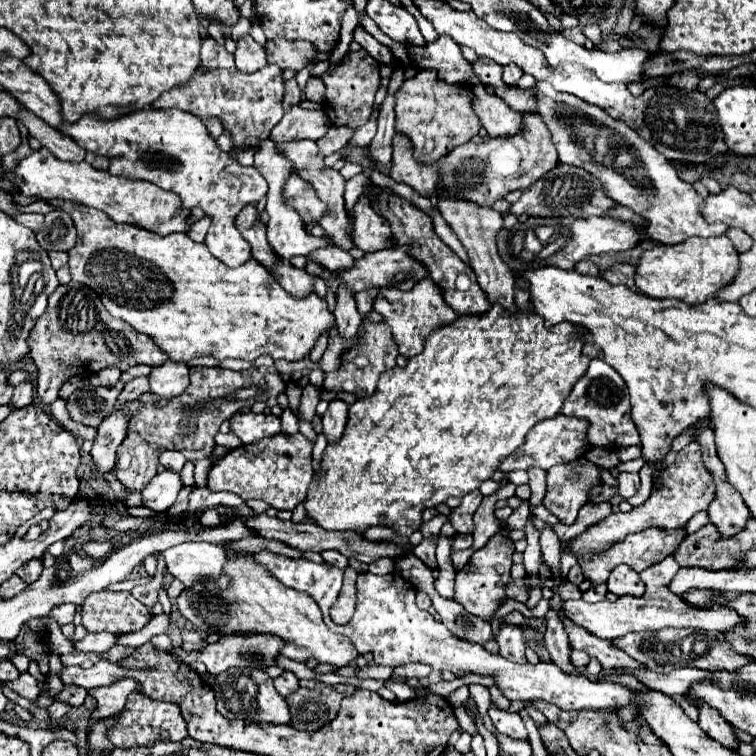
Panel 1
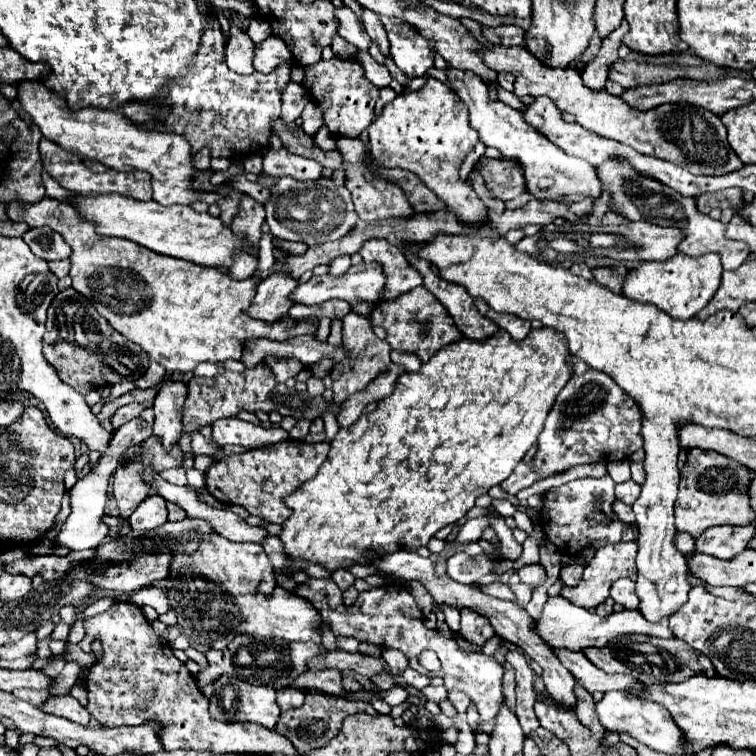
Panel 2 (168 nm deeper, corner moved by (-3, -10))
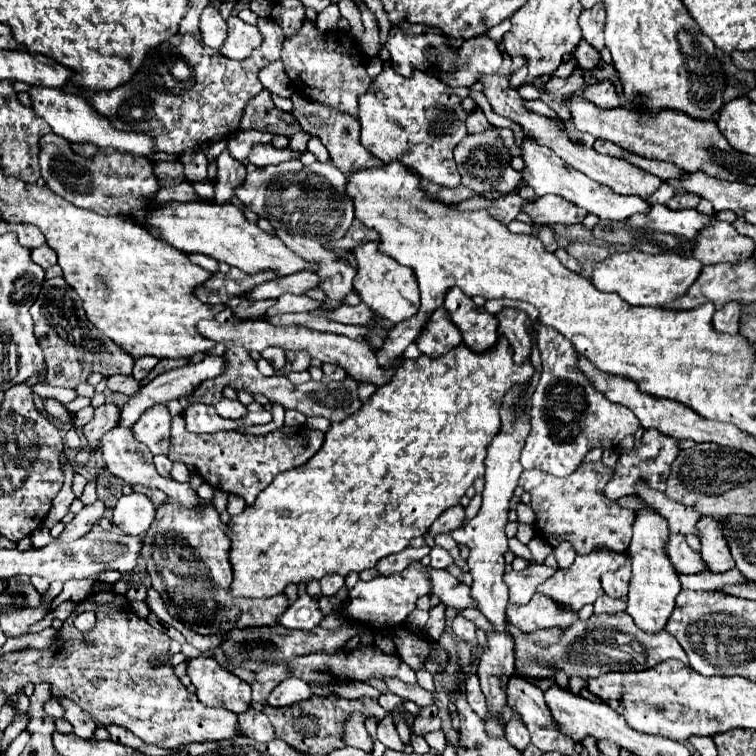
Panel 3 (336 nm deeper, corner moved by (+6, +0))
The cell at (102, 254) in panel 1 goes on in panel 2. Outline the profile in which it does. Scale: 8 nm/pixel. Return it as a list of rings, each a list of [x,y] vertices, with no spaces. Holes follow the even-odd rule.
[[[42,198],[36,204],[24,204],[24,202],[8,202],[6,214],[10,220],[26,222],[30,228],[50,226],[54,232],[58,232],[64,242],[72,248],[70,254],[70,278],[72,288],[80,292],[84,298],[88,298],[98,314],[110,322],[110,326],[128,338],[134,344],[140,344],[142,350],[148,354],[150,360],[162,364],[170,374],[186,374],[192,372],[200,362],[224,362],[228,358],[240,360],[244,342],[250,338],[270,338],[270,340],[284,340],[288,336],[300,336],[300,334],[316,334],[318,320],[310,318],[308,322],[294,322],[290,316],[286,316],[284,322],[258,322],[256,318],[250,318],[246,314],[246,306],[250,306],[254,298],[254,290],[258,286],[258,280],[246,278],[246,280],[232,280],[220,270],[214,268],[200,268],[192,262],[168,258],[162,254],[156,254],[144,246],[138,246],[132,240],[126,238],[114,238],[114,236],[102,236],[96,232],[96,226],[88,220],[84,220],[78,210],[74,210],[70,204]]]

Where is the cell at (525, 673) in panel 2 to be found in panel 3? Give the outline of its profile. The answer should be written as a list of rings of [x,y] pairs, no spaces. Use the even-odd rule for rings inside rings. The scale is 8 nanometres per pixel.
[[[513,710],[513,718],[507,722],[505,726],[507,730],[507,740],[517,748],[517,750],[523,750],[527,744],[529,744],[529,730],[525,728],[525,722],[521,720],[521,716]]]

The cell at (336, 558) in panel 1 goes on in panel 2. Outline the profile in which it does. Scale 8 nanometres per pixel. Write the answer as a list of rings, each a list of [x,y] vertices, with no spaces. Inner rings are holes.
[[[336,570],[336,572],[332,574],[332,578],[334,578],[334,582],[340,586],[342,592],[344,592],[346,588],[350,588],[350,586],[354,584],[354,580],[356,580],[348,570]]]

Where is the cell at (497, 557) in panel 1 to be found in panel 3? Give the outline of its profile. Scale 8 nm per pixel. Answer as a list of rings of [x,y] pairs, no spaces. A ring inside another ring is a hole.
[[[457,614],[455,620],[451,622],[451,630],[459,640],[465,640],[465,642],[473,642],[475,640],[475,632],[477,632],[475,624],[471,620],[465,620],[461,614]]]

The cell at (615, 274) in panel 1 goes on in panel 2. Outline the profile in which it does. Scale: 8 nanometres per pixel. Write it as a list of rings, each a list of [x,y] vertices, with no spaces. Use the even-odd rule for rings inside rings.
[[[614,264],[614,266],[598,266],[594,268],[594,280],[600,282],[602,286],[608,286],[612,292],[620,292],[620,286],[626,278],[626,266],[624,264]]]

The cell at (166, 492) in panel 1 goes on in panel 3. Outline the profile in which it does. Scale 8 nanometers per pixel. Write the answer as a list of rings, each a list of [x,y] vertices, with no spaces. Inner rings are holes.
[[[129,494],[121,496],[115,510],[113,510],[113,524],[121,528],[125,534],[143,534],[155,518],[153,502],[143,494]]]

